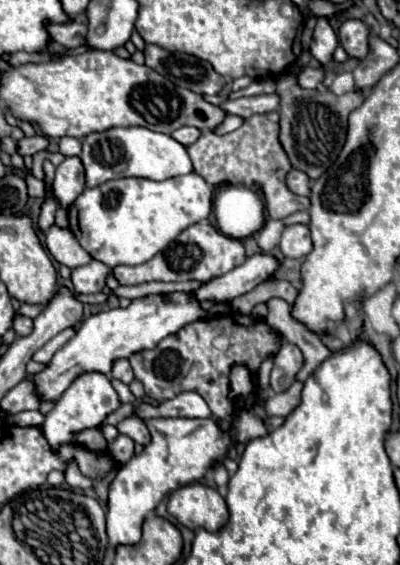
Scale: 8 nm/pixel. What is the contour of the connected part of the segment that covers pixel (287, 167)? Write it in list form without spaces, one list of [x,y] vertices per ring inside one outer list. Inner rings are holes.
[[[276,110],[268,114],[252,114],[244,120],[244,124],[238,130],[224,136],[202,132],[202,136],[192,146],[188,146],[194,172],[202,176],[208,184],[252,186],[256,182],[264,192],[268,218],[274,218],[274,220],[282,220],[298,210],[310,208],[310,200],[306,196],[298,196],[290,192],[286,186],[286,174],[292,170],[292,164],[278,140],[278,134],[280,134],[278,120],[280,116]]]

